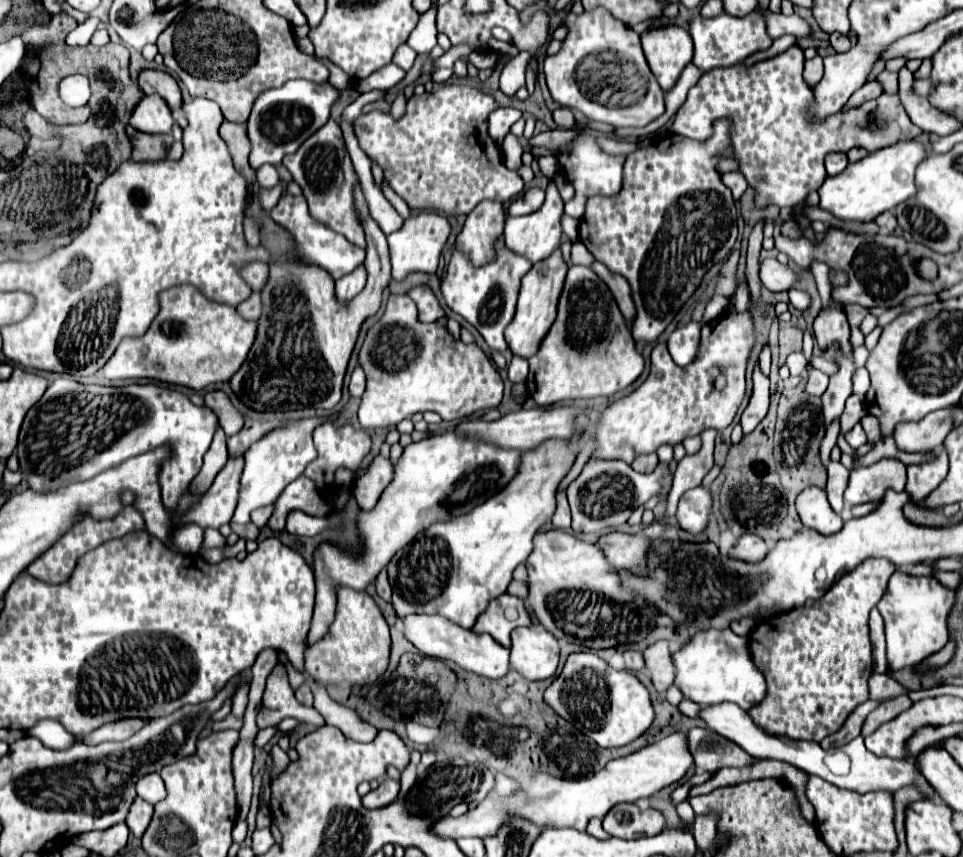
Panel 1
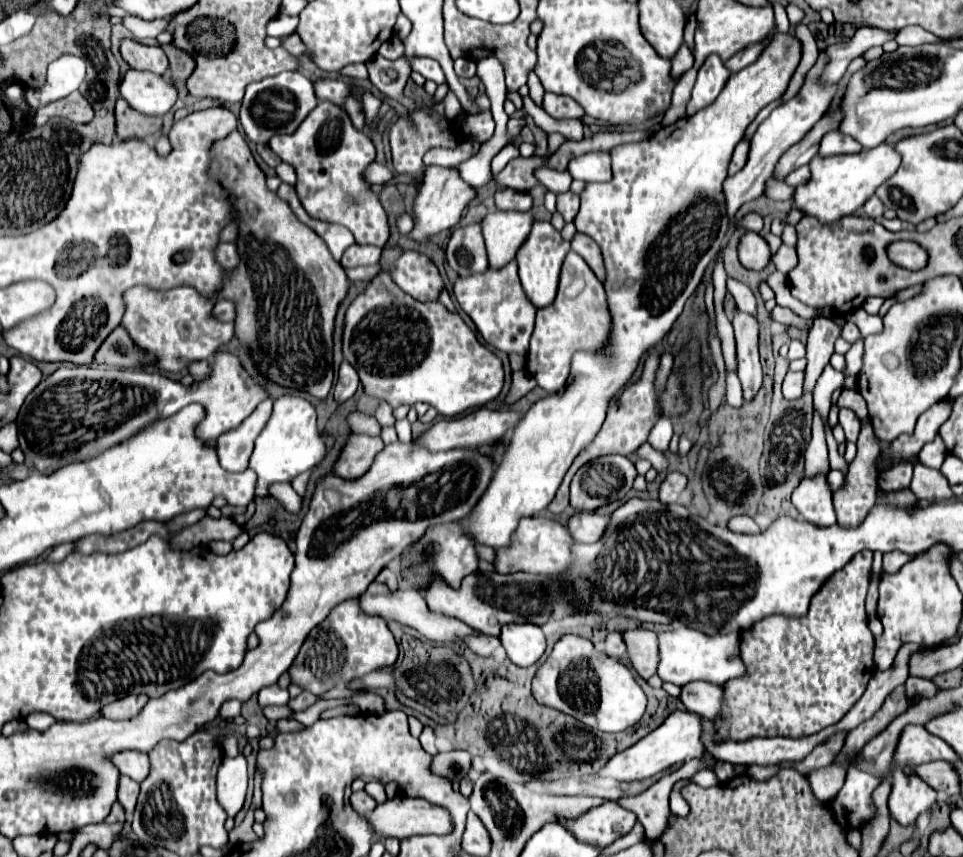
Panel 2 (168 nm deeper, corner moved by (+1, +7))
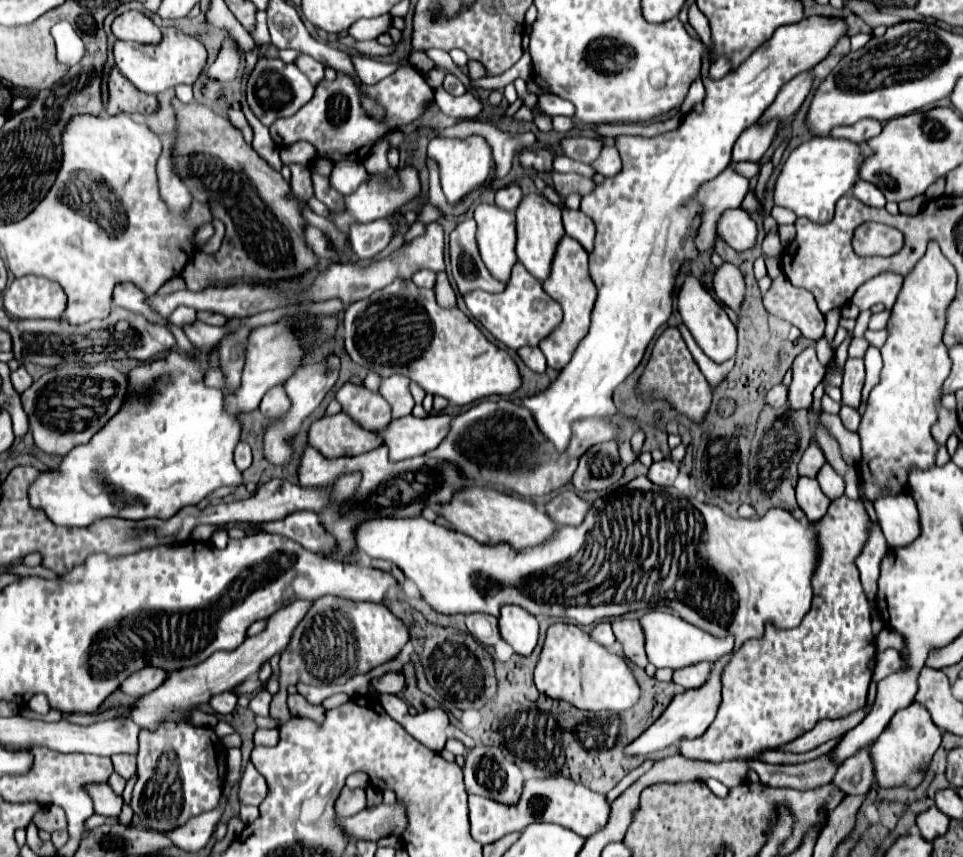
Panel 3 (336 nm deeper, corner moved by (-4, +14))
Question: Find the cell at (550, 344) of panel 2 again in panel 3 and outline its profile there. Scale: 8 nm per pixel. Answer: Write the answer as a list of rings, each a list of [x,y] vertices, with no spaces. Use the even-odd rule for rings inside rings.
[[[563,236],[557,244],[557,252],[553,256],[553,270],[549,274],[549,280],[543,282],[543,290],[561,304],[563,308],[563,322],[541,340],[539,348],[547,358],[547,366],[561,370],[571,360],[577,344],[587,336],[589,322],[591,322],[591,310],[597,298],[597,288],[587,272],[587,252],[577,244],[577,240],[571,240],[571,236]]]

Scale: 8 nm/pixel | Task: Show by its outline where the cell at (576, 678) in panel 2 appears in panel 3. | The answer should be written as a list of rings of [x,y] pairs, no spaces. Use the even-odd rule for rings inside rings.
[[[551,624],[539,662],[535,668],[535,686],[555,700],[567,700],[577,708],[599,712],[623,712],[639,700],[639,686],[621,656],[609,654],[599,642],[575,624]]]

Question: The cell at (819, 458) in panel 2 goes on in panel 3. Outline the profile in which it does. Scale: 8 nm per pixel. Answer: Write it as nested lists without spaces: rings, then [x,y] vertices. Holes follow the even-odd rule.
[[[809,446],[805,450],[805,454],[801,456],[799,464],[797,464],[797,472],[799,476],[807,476],[807,478],[815,478],[819,468],[825,464],[825,456],[817,446]]]

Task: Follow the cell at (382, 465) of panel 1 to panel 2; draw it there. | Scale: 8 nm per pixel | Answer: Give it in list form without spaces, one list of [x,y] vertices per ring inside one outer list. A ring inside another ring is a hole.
[[[352,433],[336,465],[336,475],[342,479],[358,479],[360,475],[366,475],[368,467],[372,467],[380,449],[384,449],[380,437]]]

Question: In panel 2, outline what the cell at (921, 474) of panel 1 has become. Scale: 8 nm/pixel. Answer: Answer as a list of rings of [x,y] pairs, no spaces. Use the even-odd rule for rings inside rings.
[[[900,463],[896,469],[892,467],[884,475],[880,475],[880,479],[878,479],[880,489],[884,489],[884,491],[908,489],[910,481],[912,481],[912,471],[914,471],[914,463]]]

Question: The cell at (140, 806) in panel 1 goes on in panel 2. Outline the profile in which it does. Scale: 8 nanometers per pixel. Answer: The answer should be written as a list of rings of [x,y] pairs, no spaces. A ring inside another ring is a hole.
[[[122,775],[118,787],[118,801],[128,817],[132,817],[132,811],[136,809],[136,795],[140,795],[140,785],[136,785],[136,781]]]

